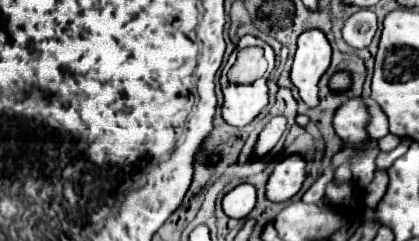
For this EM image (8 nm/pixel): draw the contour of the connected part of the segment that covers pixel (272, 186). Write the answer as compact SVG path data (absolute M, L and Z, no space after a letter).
M288 155L282 161L276 163L268 185L266 185L266 197L272 203L284 203L288 199L292 199L306 177L306 161L302 155Z

